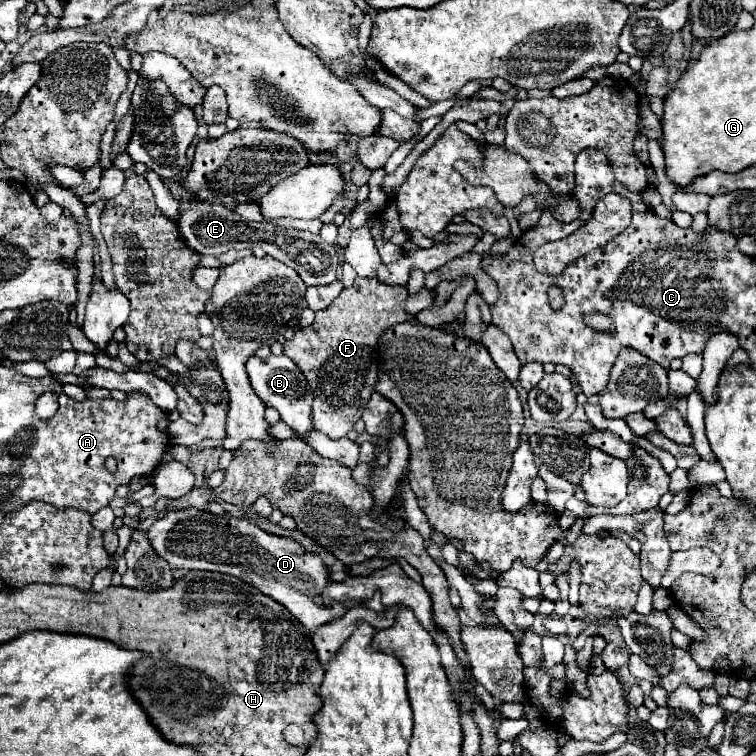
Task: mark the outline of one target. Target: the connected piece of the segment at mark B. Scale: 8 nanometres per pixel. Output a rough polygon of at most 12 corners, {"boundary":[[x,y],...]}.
{"boundary":[[251,356],[247,374],[265,406],[299,434],[313,428],[313,394],[287,356]]}

